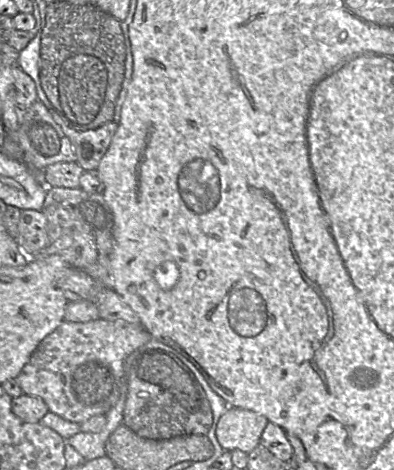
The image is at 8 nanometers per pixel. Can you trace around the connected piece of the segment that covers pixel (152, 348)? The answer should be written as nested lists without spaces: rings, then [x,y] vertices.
[[[152,338],[125,360],[127,397],[123,424],[149,440],[167,440],[182,435],[207,435],[213,424],[210,403],[192,370],[169,346]]]

